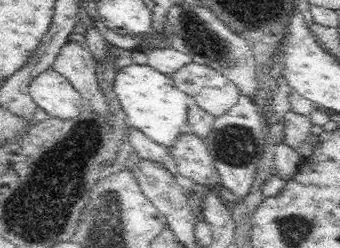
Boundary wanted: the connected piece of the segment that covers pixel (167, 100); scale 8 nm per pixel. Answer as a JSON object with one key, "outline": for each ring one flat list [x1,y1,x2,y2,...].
{"outline":[[132,63,117,72,114,90,129,124,154,142,169,148,187,129,188,107,192,101,190,96,174,84,170,75,154,70,147,63]]}

